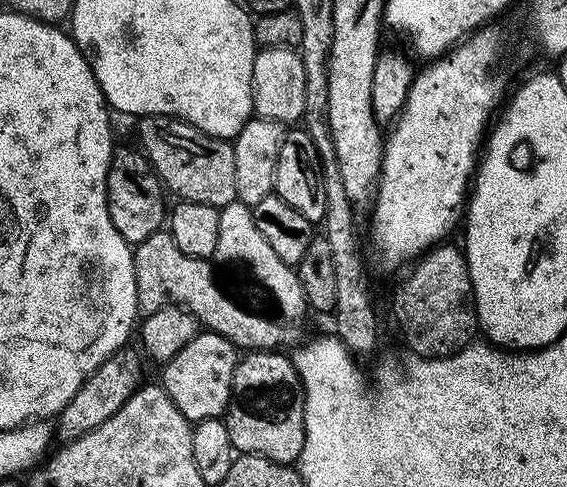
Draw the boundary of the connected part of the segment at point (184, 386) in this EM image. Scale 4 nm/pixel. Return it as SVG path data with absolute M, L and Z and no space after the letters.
M200 331L162 366L162 387L187 421L222 418L232 402L233 371L240 356L240 350L229 339L210 331Z

